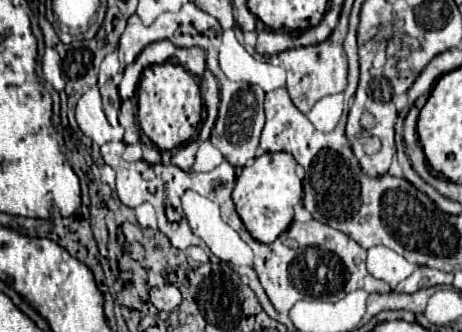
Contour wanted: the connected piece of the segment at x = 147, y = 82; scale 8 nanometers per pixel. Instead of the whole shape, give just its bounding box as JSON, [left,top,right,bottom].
[137,64,203,152]

